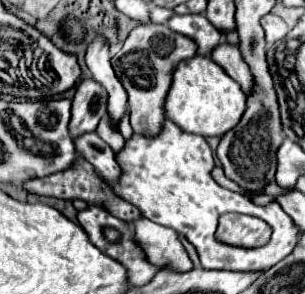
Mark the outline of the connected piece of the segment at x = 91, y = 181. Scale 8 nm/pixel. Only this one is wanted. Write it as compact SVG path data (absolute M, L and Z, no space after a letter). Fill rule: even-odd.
M78 157L78 161L76 161L70 169L62 171L62 173L52 173L52 175L48 175L48 177L38 177L38 179L36 179L36 177L34 177L34 179L28 179L28 181L22 183L22 187L24 187L28 193L34 193L34 195L58 197L58 199L82 199L82 201L86 201L86 203L104 205L112 215L116 215L116 217L120 217L120 219L124 219L124 221L128 221L128 223L132 223L132 221L136 221L136 219L142 217L142 213L140 213L138 207L134 207L132 203L128 203L128 201L124 201L124 199L120 199L120 197L114 197L112 191L110 191L110 187L106 187L106 183L102 181L102 177L100 177L100 175L94 171L94 167L90 167L90 163L86 163L82 157Z

